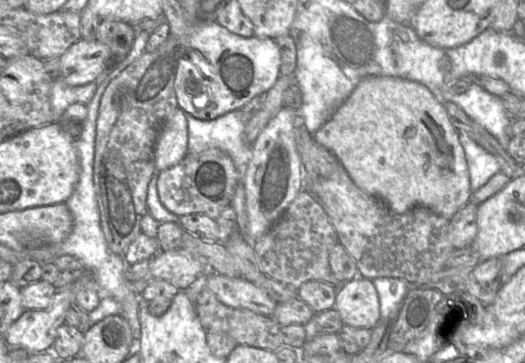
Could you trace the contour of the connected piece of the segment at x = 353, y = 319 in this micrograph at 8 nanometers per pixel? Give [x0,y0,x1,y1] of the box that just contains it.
[334,276,380,329]

